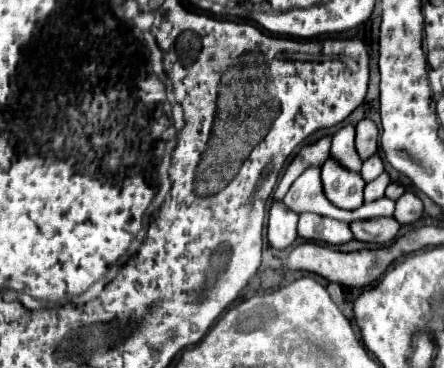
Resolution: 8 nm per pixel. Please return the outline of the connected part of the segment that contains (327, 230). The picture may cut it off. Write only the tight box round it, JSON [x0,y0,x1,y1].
[298,214,352,244]

